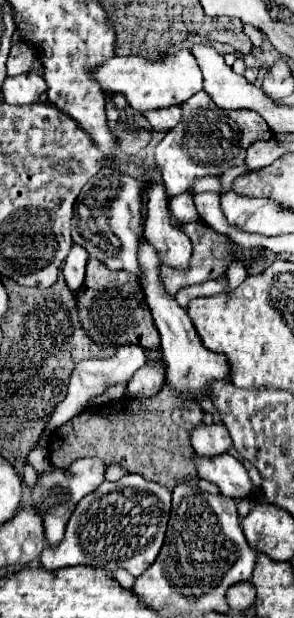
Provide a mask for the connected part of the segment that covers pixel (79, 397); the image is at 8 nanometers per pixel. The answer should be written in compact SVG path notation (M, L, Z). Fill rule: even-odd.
M120 346L118 352L108 358L108 360L84 360L80 362L74 372L72 372L72 378L70 378L70 384L68 384L68 394L66 398L56 406L46 430L54 432L56 428L60 428L62 424L66 424L68 420L72 420L74 416L78 416L82 410L86 410L86 404L92 396L100 396L104 392L104 388L110 388L110 386L118 386L118 384L128 384L132 380L132 376L148 364L148 354L144 348L140 346Z

